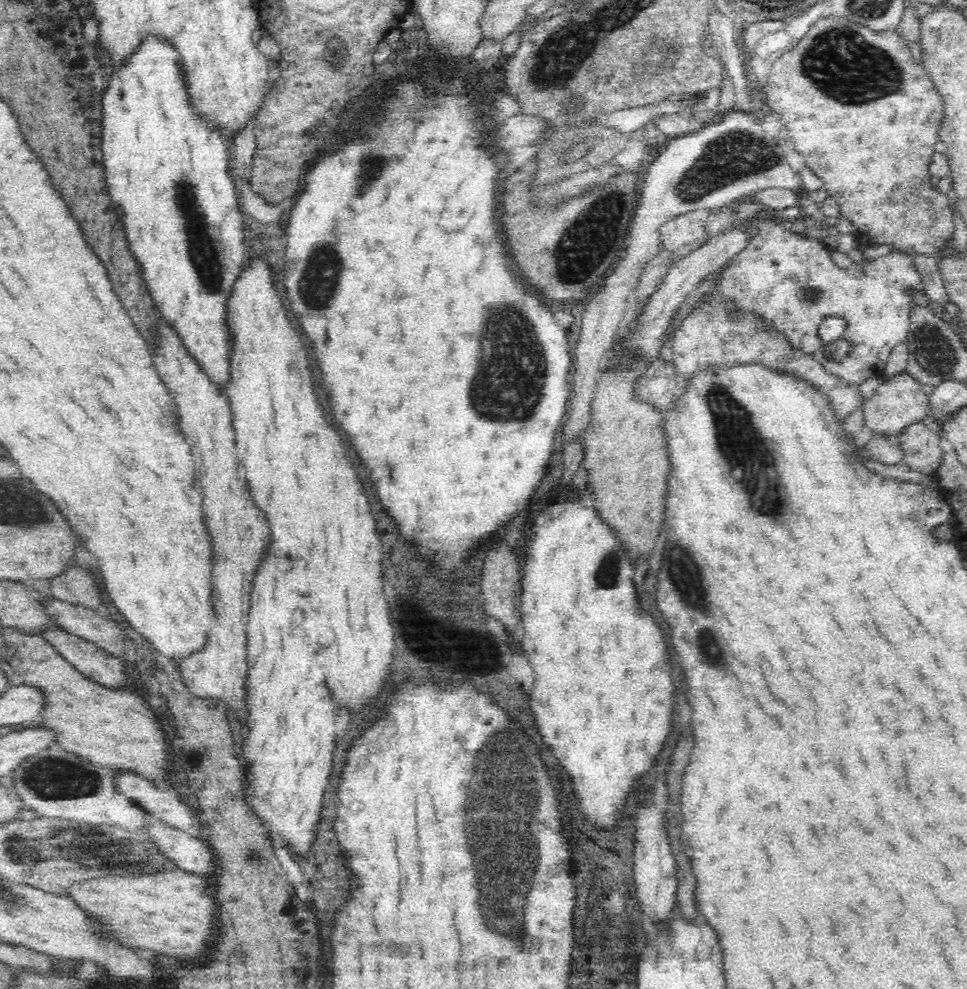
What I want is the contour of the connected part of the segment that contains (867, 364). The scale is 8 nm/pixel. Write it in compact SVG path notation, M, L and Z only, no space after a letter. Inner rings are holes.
M780 218L744 221L742 227L748 227L754 236L746 250L734 256L722 268L718 285L713 288L714 293L720 294L721 298L730 299L734 307L740 308L742 312L753 311L770 325L778 326L782 333L786 333L786 339L792 345L814 353L826 370L841 376L849 384L859 386L868 379L883 378L885 364L892 349L902 342L905 343L909 337L913 310L917 306L914 294L924 292L926 286L924 276L916 270L911 256L901 251L892 251L876 260L854 262L848 268L838 268L832 262L833 246L830 242L822 243L807 236L798 236ZM828 316L838 316L846 320L846 330L841 338L849 344L849 349L841 361L826 355L824 342L818 332L820 324Z

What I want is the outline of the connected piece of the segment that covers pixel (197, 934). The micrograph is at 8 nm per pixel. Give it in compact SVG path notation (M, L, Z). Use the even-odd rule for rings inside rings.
M166 867L165 870L158 869L151 873L132 873L132 874L111 874L104 876L92 877L89 879L77 880L67 888L67 895L78 905L83 914L90 916L89 920L97 924L95 932L107 938L107 940L114 940L124 947L134 949L148 950L160 953L162 956L175 957L178 963L182 961L200 960L201 954L209 948L210 933L213 933L214 911L217 909L215 900L210 895L210 878L207 875L197 875L196 873L189 873L178 867Z

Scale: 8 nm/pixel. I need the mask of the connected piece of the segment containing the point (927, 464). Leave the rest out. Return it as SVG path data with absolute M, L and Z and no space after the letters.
M915 422L905 426L898 435L904 451L902 463L912 470L933 475L943 462L944 452L939 444L939 431L935 425Z

